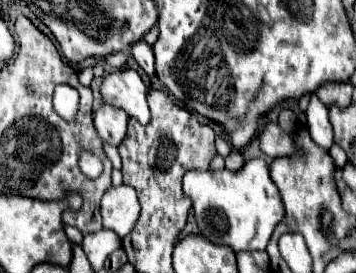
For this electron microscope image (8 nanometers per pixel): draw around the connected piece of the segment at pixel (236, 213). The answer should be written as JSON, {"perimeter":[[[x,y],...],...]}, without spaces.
{"perimeter":[[[264,159],[246,161],[238,173],[228,169],[188,171],[184,175],[184,193],[192,199],[200,235],[216,245],[228,245],[234,251],[264,251],[272,231],[284,219],[280,193],[270,179],[270,169]]]}

